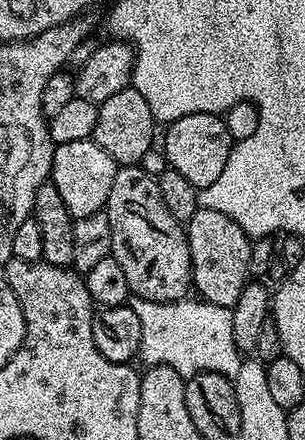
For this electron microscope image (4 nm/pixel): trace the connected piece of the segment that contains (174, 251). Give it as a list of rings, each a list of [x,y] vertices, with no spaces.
[[[141,166],[119,167],[107,204],[111,257],[122,264],[129,291],[151,302],[183,302],[192,290],[192,265],[185,227],[166,208],[160,183]]]

